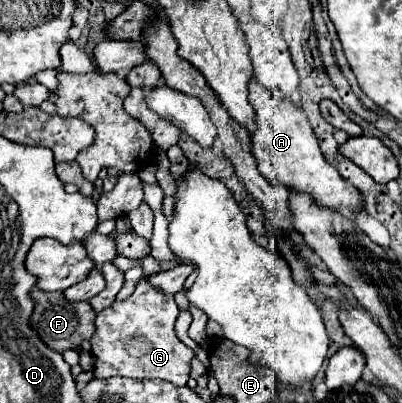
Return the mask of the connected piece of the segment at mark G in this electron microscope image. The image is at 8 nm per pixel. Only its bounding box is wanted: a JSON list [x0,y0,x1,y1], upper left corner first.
[92,279,194,385]

